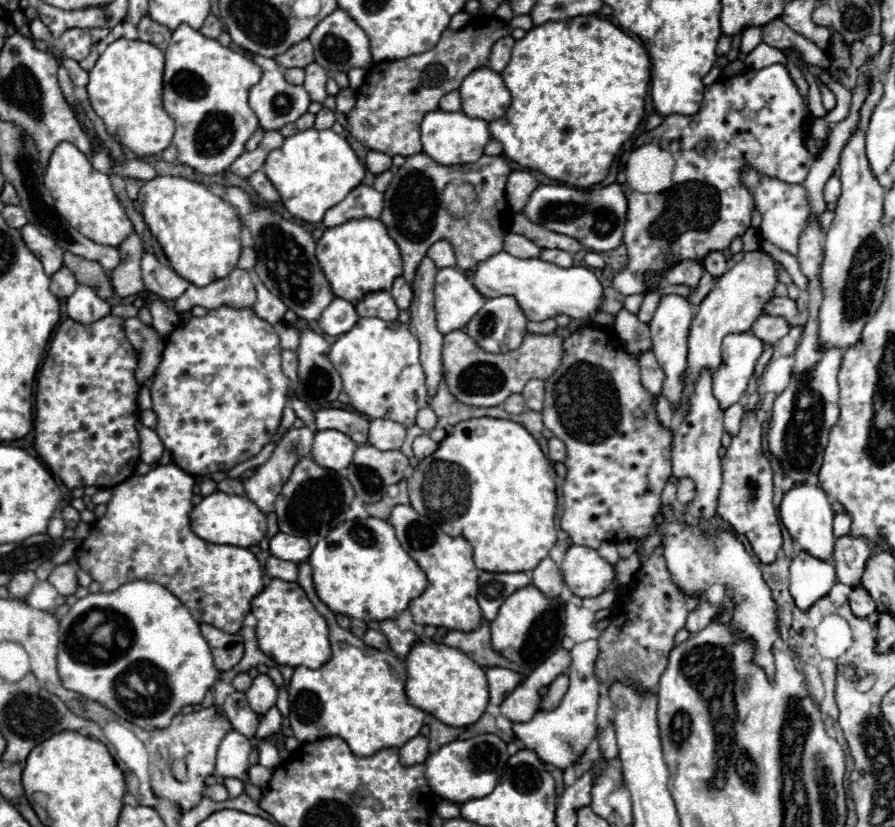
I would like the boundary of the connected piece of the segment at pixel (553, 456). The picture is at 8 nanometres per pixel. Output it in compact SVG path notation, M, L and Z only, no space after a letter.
M556 437L548 439L548 457L550 457L552 463L566 459L566 447L560 439L556 439Z

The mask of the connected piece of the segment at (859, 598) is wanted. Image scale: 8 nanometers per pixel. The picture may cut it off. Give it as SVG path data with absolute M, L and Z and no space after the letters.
M856 587L850 591L850 601L848 601L852 613L856 617L868 617L876 611L876 603L874 599L868 595L868 591L864 591L864 587Z

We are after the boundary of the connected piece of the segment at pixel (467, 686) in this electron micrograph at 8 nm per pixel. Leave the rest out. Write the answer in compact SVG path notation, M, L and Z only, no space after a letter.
M416 641L406 655L406 697L408 703L434 715L450 727L476 723L488 705L488 683L484 669L462 651L434 641Z

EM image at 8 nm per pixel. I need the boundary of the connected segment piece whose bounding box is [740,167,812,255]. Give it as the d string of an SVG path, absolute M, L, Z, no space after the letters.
M744 167L740 179L742 179L742 185L752 191L756 209L762 213L760 237L764 241L770 241L778 249L788 251L790 255L796 255L798 253L798 239L800 239L802 231L806 229L806 225L812 221L812 209L810 209L806 189L802 185L792 185L792 183L762 175L752 167Z

